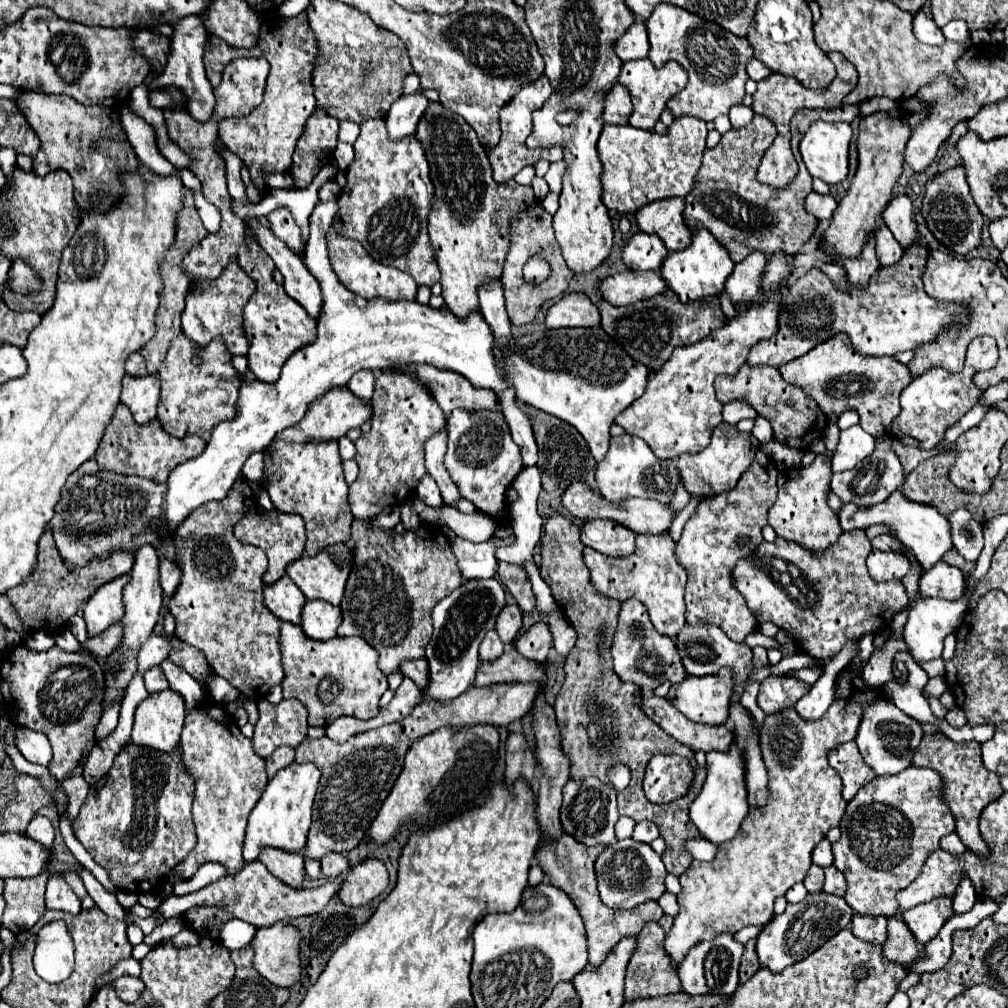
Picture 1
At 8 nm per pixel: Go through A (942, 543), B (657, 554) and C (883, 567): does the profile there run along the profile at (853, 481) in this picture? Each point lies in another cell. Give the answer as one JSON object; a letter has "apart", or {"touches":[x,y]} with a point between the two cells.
{"A":{"touches":[870,505]},"B":"apart","C":"apart"}

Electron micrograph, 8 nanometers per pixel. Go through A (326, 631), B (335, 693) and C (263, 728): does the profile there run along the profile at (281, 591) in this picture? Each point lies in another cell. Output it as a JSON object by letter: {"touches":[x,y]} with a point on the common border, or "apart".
{"A":{"touches":[301,612]},"B":{"touches":[291,622]},"C":"apart"}

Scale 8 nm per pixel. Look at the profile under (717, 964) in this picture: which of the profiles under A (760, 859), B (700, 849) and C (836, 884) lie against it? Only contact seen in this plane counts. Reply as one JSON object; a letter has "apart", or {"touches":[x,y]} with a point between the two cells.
{"A":{"touches":[704,940]},"B":"apart","C":"apart"}

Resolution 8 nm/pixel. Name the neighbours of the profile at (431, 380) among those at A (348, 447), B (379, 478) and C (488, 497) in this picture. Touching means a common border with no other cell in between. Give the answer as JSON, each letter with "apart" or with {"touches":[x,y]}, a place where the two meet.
{"A":"apart","B":{"touches":[427,389]},"C":{"touches":[472,410]}}

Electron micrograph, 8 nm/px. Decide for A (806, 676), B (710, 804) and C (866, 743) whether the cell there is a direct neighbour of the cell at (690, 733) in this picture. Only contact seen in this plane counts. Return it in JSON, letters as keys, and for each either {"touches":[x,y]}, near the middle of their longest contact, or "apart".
{"A":"apart","B":{"touches":[720,751]},"C":"apart"}

